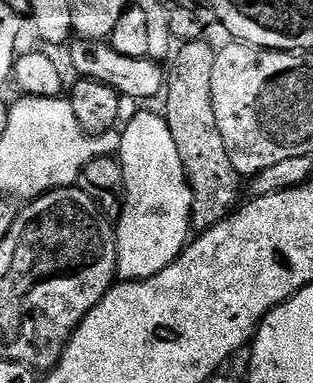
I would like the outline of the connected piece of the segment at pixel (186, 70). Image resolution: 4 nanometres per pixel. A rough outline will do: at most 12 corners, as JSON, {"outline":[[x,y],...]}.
{"outline":[[175,50],[162,116],[192,188],[192,229],[241,200],[214,119],[217,50]]}

